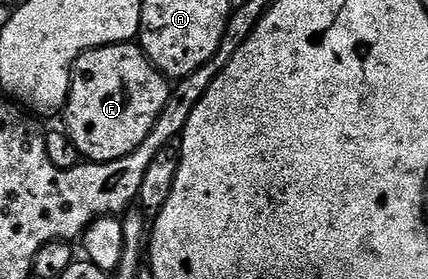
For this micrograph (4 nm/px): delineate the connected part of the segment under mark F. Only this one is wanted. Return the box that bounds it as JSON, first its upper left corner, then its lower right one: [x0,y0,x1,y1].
[64,42,170,162]

